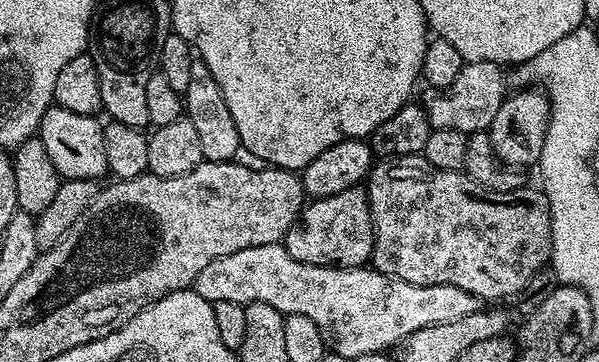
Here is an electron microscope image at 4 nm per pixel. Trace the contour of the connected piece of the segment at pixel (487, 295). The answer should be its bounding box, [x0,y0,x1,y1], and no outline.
[366,155,552,303]

